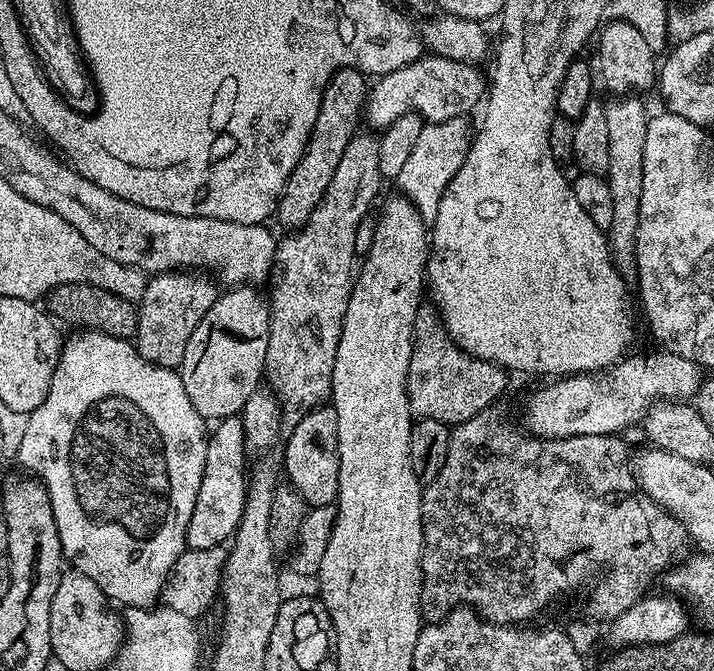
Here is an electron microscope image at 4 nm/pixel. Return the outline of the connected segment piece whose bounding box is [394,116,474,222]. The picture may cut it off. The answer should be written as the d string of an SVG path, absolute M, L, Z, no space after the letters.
M459 116L437 124L425 123L422 134L418 134L418 142L414 142L414 154L410 154L406 166L402 166L402 174L394 178L395 184L400 186L399 191L411 200L426 222L438 218L438 208L444 192L450 186L454 174L458 174L462 162L466 162L466 154L474 135L473 125L471 128L468 122L465 117Z

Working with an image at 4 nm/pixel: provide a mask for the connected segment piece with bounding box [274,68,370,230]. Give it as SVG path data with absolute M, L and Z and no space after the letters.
M339 68L330 78L322 94L322 106L318 110L318 118L314 122L308 147L298 166L294 166L280 200L276 203L275 219L280 219L288 230L303 228L304 223L312 217L314 210L322 202L334 178L334 172L342 162L346 146L352 141L353 136L357 135L359 128L356 127L359 126L360 120L362 124L369 91L370 84L364 73L353 68Z

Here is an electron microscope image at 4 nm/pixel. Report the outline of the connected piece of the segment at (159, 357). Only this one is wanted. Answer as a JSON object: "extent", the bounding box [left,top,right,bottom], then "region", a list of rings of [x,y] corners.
{"extent":[134,270,218,369],"region":[[[173,270],[153,275],[145,283],[144,293],[136,309],[138,326],[134,337],[142,358],[163,368],[179,369],[186,354],[186,342],[190,342],[190,334],[198,322],[202,322],[206,310],[214,306],[218,295],[217,285],[212,285],[204,276],[207,275],[192,270]]]}

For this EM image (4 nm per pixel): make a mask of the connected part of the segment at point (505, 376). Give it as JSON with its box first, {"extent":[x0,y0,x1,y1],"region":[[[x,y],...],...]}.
{"extent":[408,302,509,426],"region":[[[421,302],[418,314],[414,318],[414,334],[412,335],[412,357],[408,371],[408,405],[413,417],[421,420],[437,420],[449,426],[465,424],[480,412],[487,412],[493,407],[492,403],[508,388],[509,373],[498,364],[491,364],[477,356],[463,352],[450,338],[435,304]]]}

